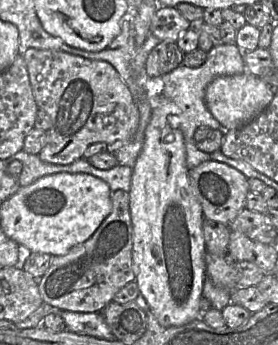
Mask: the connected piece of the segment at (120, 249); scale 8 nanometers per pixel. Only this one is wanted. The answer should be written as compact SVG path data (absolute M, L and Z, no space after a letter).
M124 190L112 191L111 201L110 214L89 239L65 255L52 256L49 268L38 279L43 302L62 310L102 312L123 286L135 281L129 193Z

